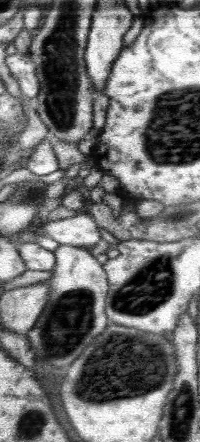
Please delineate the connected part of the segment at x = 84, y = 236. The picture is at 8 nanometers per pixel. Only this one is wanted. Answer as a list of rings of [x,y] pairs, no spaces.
[[[78,212],[76,216],[64,220],[35,222],[36,235],[48,235],[60,245],[94,249],[103,240],[99,234],[97,222],[88,212]]]

